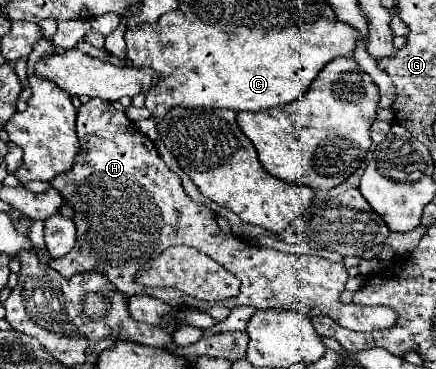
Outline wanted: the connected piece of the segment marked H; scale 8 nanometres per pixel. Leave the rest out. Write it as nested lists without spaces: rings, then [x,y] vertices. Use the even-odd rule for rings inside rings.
[[[92,98],[82,104],[78,110],[76,132],[84,150],[76,156],[76,162],[68,172],[52,180],[52,186],[62,194],[64,202],[74,208],[74,224],[78,230],[74,248],[66,256],[48,262],[64,278],[100,270],[100,274],[104,274],[126,298],[148,294],[170,306],[210,310],[214,302],[196,300],[176,288],[152,288],[136,282],[136,272],[144,262],[160,256],[160,252],[170,246],[184,244],[208,254],[242,282],[240,294],[226,300],[228,308],[254,306],[258,310],[298,310],[308,316],[330,316],[340,326],[356,332],[382,330],[396,322],[396,312],[386,306],[340,304],[338,296],[348,280],[342,262],[330,262],[308,254],[288,254],[274,248],[258,248],[236,236],[224,236],[216,216],[184,192],[178,174],[170,172],[152,140],[140,134],[126,114],[114,108],[112,102]]]

